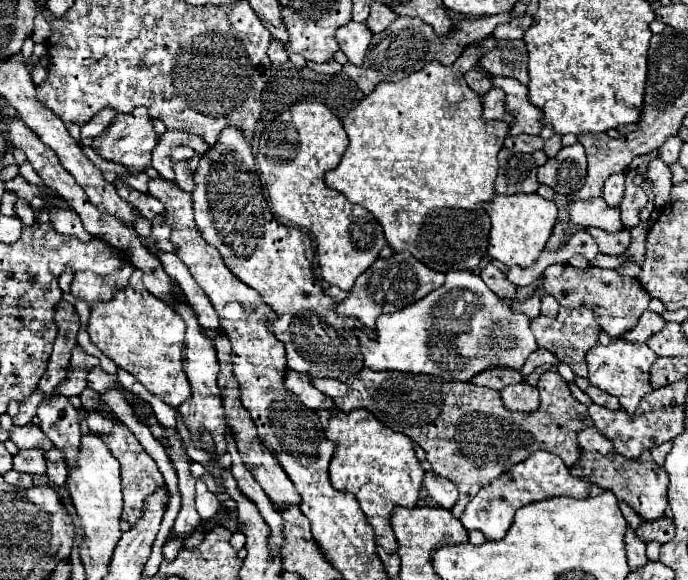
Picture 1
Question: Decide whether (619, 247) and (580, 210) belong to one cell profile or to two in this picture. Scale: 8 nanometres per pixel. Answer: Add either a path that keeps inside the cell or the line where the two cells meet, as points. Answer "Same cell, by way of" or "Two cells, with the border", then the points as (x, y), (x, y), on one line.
Two cells, with the border (588, 229), (598, 228), (610, 233), (615, 233), (621, 231), (623, 228)

